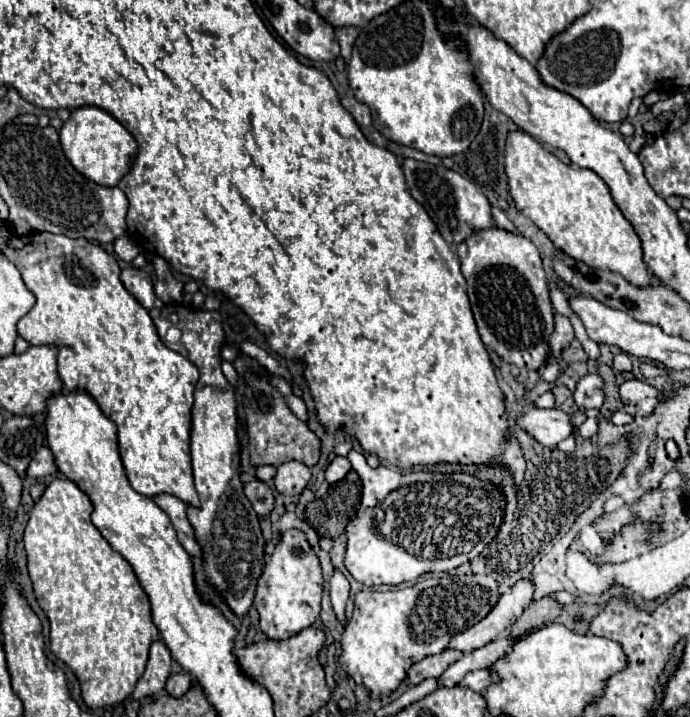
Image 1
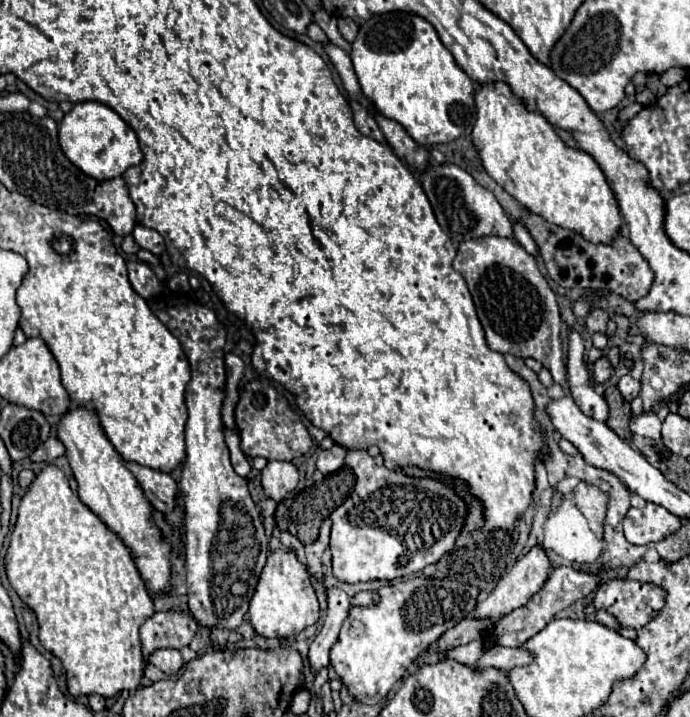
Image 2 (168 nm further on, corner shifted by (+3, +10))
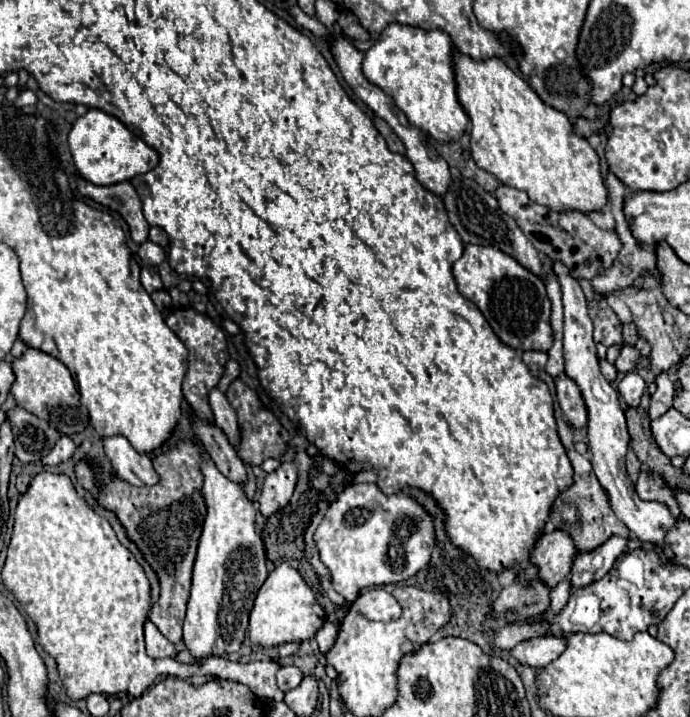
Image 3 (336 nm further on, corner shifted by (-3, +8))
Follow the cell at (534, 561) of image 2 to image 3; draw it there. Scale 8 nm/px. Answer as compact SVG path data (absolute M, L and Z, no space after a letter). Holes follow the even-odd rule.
M557 529L539 539L537 549L531 555L531 561L539 567L539 577L549 587L555 587L571 573L575 555L577 549L571 535L563 529Z

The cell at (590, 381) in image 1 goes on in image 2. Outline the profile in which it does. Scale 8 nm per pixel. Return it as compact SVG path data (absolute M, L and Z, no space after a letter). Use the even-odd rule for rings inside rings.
M605 357L595 361L595 365L593 365L593 381L595 383L605 383L611 375L613 375L613 367L609 365L609 361Z

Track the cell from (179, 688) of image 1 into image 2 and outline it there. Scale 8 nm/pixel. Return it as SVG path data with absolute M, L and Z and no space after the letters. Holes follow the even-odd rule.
M175 649L155 651L155 653L149 657L149 663L153 663L155 667L159 667L165 675L175 675L175 673L183 667L181 653L175 651Z

